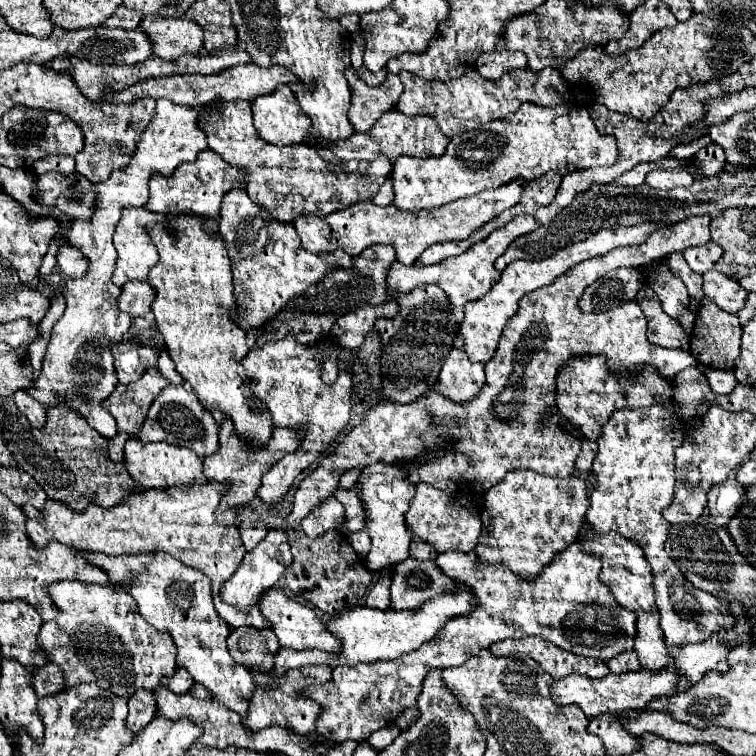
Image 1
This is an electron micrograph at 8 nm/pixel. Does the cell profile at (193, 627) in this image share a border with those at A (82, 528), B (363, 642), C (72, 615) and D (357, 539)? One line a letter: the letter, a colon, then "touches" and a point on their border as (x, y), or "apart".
A: touches (182, 563)
B: touches (253, 679)
C: touches (148, 622)
D: apart

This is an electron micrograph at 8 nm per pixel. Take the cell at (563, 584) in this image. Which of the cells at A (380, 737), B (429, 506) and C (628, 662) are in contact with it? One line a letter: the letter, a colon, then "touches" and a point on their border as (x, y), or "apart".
A: touches (378, 730)
B: touches (456, 550)
C: touches (619, 655)

